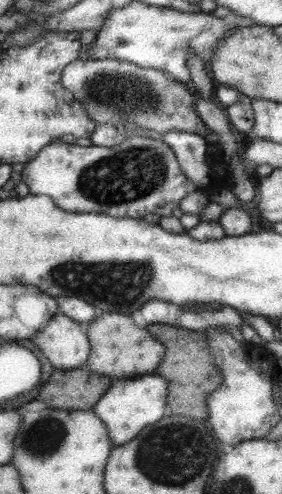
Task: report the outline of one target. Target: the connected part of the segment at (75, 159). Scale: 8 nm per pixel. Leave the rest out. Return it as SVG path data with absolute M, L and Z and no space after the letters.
M129 134L123 143L107 148L93 144L83 147L77 143L65 143L59 138L43 147L34 160L25 164L22 182L29 187L29 195L50 196L59 208L67 212L99 212L99 214L109 214L114 218L142 219L148 213L157 214L160 217L171 216L171 212L179 207L181 200L191 192L200 191L209 197L223 189L232 190L234 184L230 182L232 178L228 178L227 172L218 176L218 169L223 171L224 164L229 164L229 162L224 160L221 147L215 147L211 149L211 153L206 153L206 166L211 170L212 183L204 189L196 186L184 174L175 153L167 150L164 141Z

